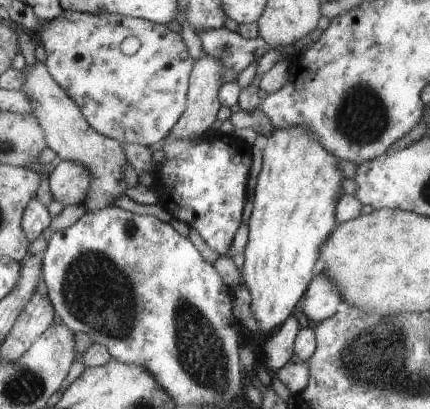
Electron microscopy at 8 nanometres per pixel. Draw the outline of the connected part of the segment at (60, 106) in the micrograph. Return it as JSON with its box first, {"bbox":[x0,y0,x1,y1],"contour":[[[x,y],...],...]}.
{"bbox":[21,61,128,213],"contour":[[[36,61],[33,66],[23,69],[21,90],[33,102],[33,115],[36,116],[43,132],[47,147],[51,148],[62,161],[75,162],[91,172],[91,186],[87,190],[84,207],[89,213],[101,212],[112,207],[114,201],[125,194],[128,184],[125,181],[125,158],[123,143],[99,134],[86,120],[82,110],[63,90],[47,70],[47,65]]]}

